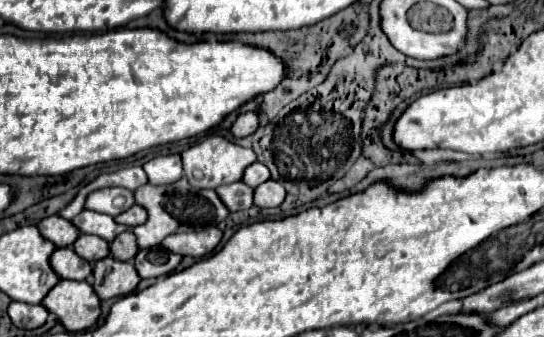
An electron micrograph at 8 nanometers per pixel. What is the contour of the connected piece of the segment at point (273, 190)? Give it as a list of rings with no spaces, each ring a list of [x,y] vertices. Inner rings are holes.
[[[267,180],[255,188],[253,202],[259,208],[277,208],[285,200],[285,188],[279,182]]]

